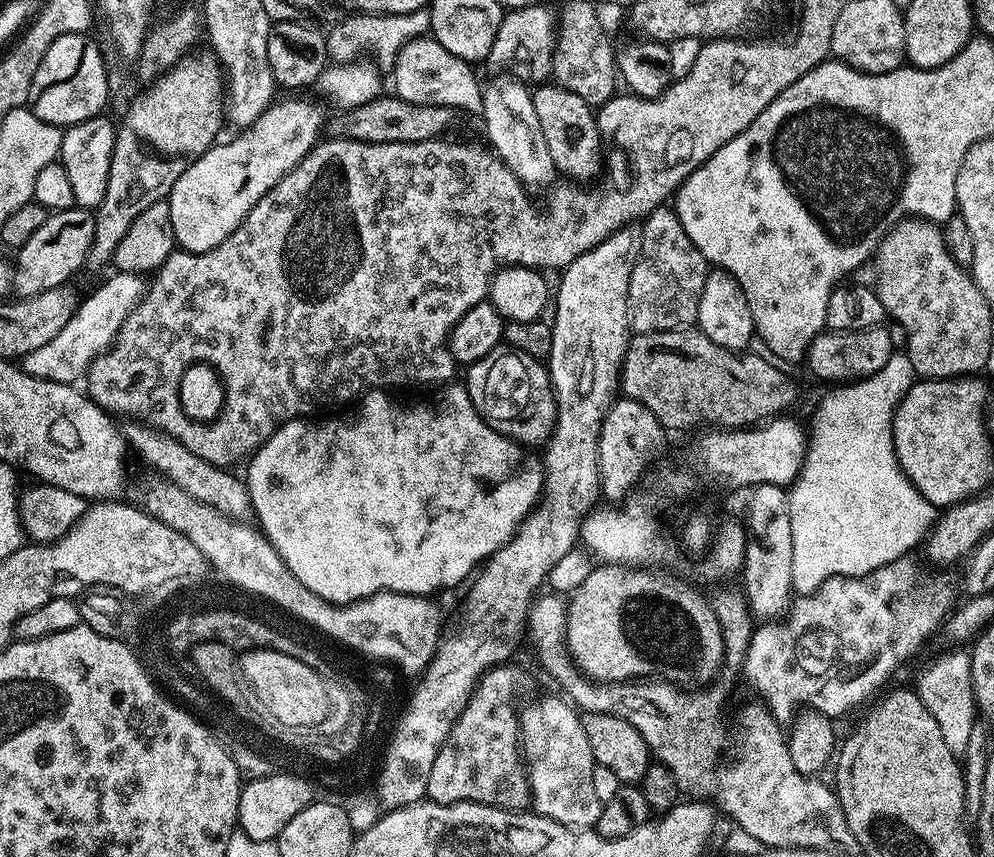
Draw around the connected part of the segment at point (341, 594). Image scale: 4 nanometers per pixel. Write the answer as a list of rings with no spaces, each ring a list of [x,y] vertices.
[[[452,382],[443,389],[436,404],[395,404],[384,390],[369,390],[359,397],[356,409],[341,420],[324,420],[315,424],[315,419],[291,420],[281,426],[275,434],[252,453],[248,464],[246,483],[252,499],[252,512],[260,519],[259,529],[278,550],[288,569],[314,594],[332,604],[352,604],[376,592],[405,592],[411,596],[431,597],[439,588],[452,588],[477,571],[481,562],[487,561],[502,545],[515,534],[521,520],[532,510],[538,499],[538,488],[526,477],[508,480],[504,489],[492,488],[492,476],[512,476],[519,470],[521,445],[496,432],[483,420],[466,391],[463,383]]]

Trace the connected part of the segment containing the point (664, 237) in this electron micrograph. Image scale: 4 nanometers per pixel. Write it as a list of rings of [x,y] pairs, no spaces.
[[[668,206],[655,208],[642,221],[640,253],[630,274],[629,329],[637,336],[691,329],[698,318],[698,302],[702,302],[702,286],[706,286],[709,271],[707,258],[690,242],[676,211]]]

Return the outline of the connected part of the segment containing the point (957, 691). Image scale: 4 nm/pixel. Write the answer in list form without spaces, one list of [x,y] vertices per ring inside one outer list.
[[[948,650],[945,656],[940,656],[924,673],[920,676],[918,691],[926,710],[930,710],[930,715],[934,722],[938,722],[938,730],[942,730],[942,738],[946,741],[946,747],[950,749],[950,754],[957,758],[963,757],[966,746],[970,742],[970,730],[978,723],[978,709],[976,707],[976,695],[972,689],[972,657],[964,650]]]

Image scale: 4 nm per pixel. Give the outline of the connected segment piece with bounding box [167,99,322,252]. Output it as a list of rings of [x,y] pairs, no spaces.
[[[280,100],[269,104],[268,108],[257,118],[253,124],[237,131],[233,140],[217,142],[206,150],[206,154],[198,157],[192,165],[174,182],[172,193],[168,195],[167,201],[170,206],[170,222],[174,222],[174,234],[176,243],[186,252],[205,252],[214,250],[254,210],[254,206],[284,177],[311,148],[316,147],[318,137],[322,132],[322,116],[312,104],[306,104],[302,100]]]

